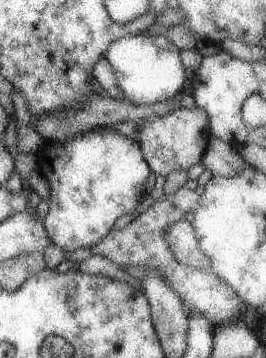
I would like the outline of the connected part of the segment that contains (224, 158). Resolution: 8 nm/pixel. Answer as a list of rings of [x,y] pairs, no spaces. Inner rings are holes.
[[[211,136],[201,160],[214,175],[223,177],[234,176],[245,167],[245,160],[234,145],[214,136]]]

